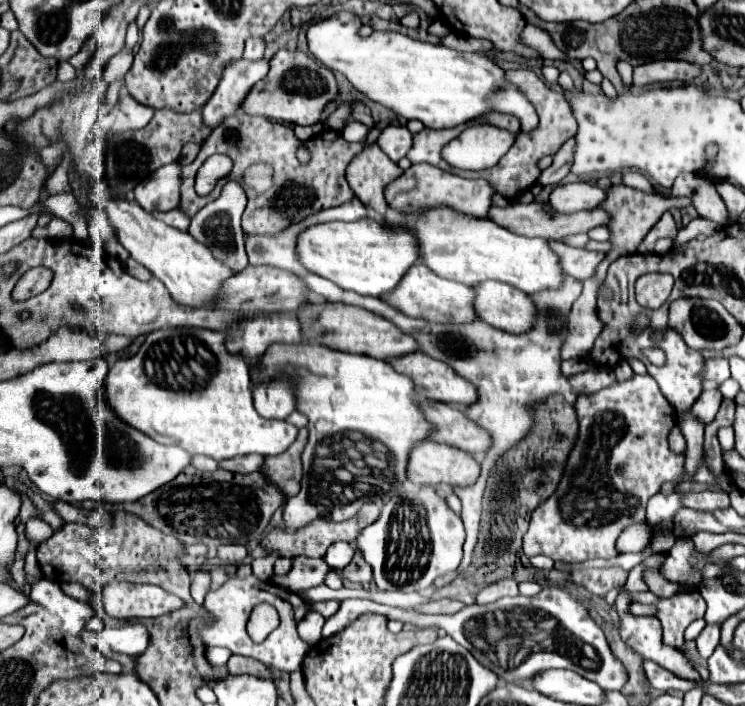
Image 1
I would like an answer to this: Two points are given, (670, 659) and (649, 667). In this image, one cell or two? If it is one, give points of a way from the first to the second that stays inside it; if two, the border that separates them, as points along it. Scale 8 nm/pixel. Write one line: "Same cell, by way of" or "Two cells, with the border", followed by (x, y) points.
Two cells, with the border (643, 659), (655, 662), (658, 666), (669, 670), (669, 673), (683, 679), (683, 681), (697, 683)

